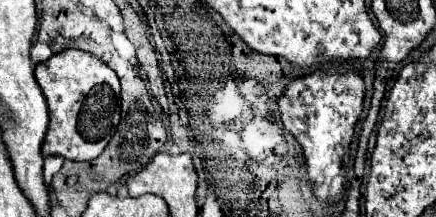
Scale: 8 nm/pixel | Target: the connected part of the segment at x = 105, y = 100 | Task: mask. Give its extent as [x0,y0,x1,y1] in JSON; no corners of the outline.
[34,49,120,161]

